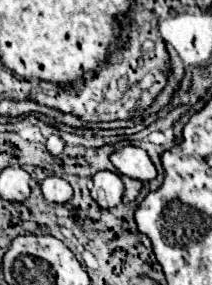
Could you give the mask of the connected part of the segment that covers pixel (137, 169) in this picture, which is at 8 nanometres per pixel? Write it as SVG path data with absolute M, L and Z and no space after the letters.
M124 146L120 150L116 150L110 156L112 164L116 166L116 170L128 178L140 180L140 182L150 182L158 176L156 166L152 164L150 156L146 154L146 150L136 148L136 146Z

